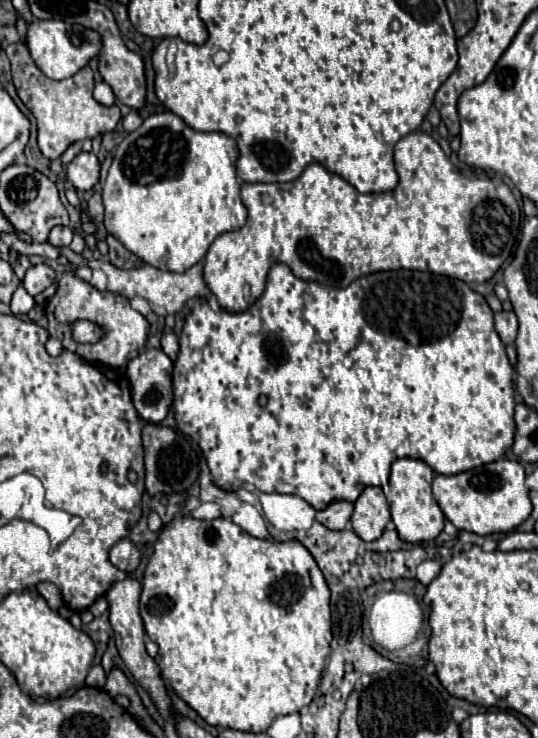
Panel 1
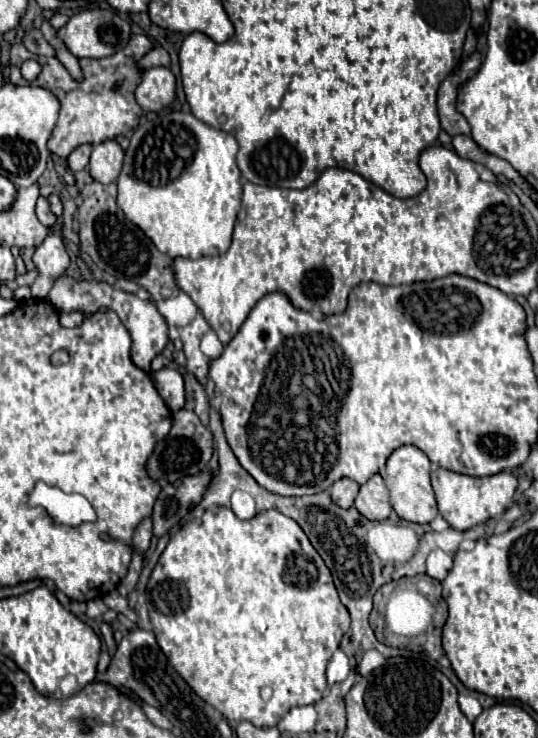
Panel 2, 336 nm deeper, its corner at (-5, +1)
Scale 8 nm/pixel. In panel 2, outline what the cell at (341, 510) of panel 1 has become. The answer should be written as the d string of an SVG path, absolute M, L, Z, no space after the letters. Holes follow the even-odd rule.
M342 477L342 479L338 479L338 481L330 487L330 497L332 497L340 507L348 509L348 507L354 505L354 499L356 499L356 495L358 495L358 489L360 489L360 485L358 485L356 481L352 481L352 479L348 479L348 477Z

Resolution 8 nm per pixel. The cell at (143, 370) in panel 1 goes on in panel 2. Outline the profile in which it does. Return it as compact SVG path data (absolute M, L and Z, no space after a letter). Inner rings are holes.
M164 367L156 373L152 373L152 379L154 379L154 385L156 385L158 393L162 395L164 403L172 411L178 411L184 407L184 381L176 369Z

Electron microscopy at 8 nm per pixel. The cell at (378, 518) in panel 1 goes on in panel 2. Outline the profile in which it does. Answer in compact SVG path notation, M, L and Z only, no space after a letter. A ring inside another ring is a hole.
M380 475L370 477L356 497L356 509L370 521L388 519L392 507L388 503L388 487Z

